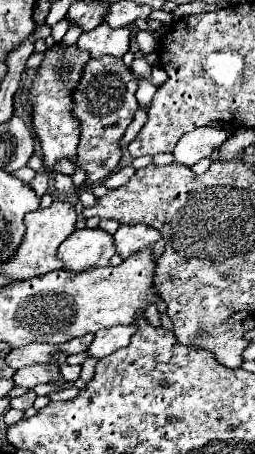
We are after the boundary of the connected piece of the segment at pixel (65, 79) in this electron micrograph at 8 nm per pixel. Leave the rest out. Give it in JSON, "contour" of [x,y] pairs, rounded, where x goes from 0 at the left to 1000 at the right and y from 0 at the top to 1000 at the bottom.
{"contour":[[[220,95],[212,104],[180,108],[173,134],[149,152],[149,165],[125,183],[118,200],[118,236],[125,236],[125,284],[141,302],[157,306],[165,319],[165,359],[180,381],[212,381],[212,363],[235,350],[282,350],[298,341],[306,306],[314,306],[314,275],[306,262],[282,253],[282,222],[275,222],[275,200],[314,174],[314,161],[353,130],[345,117],[322,117],[298,99],[251,104]]]}

